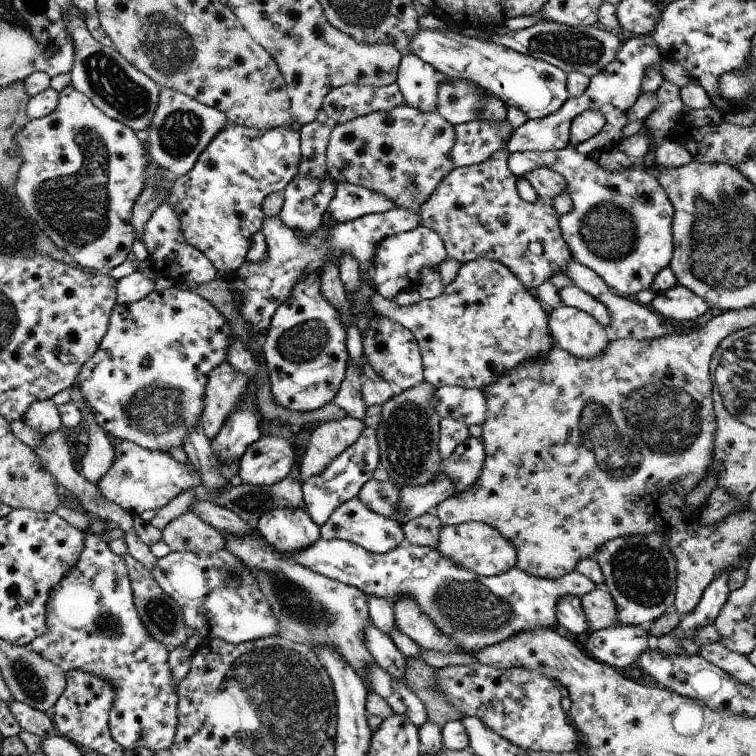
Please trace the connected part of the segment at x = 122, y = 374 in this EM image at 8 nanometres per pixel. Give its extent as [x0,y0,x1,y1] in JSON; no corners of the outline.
[77,287,232,453]

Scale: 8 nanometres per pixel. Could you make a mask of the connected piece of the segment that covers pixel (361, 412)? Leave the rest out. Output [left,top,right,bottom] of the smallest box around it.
[333,358,367,420]

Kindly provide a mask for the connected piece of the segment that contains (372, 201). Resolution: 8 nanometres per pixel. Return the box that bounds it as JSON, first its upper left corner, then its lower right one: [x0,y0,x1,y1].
[328,183,394,223]

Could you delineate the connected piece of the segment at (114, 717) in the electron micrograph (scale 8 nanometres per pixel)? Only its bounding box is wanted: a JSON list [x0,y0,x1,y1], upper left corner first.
[30,532,180,752]

